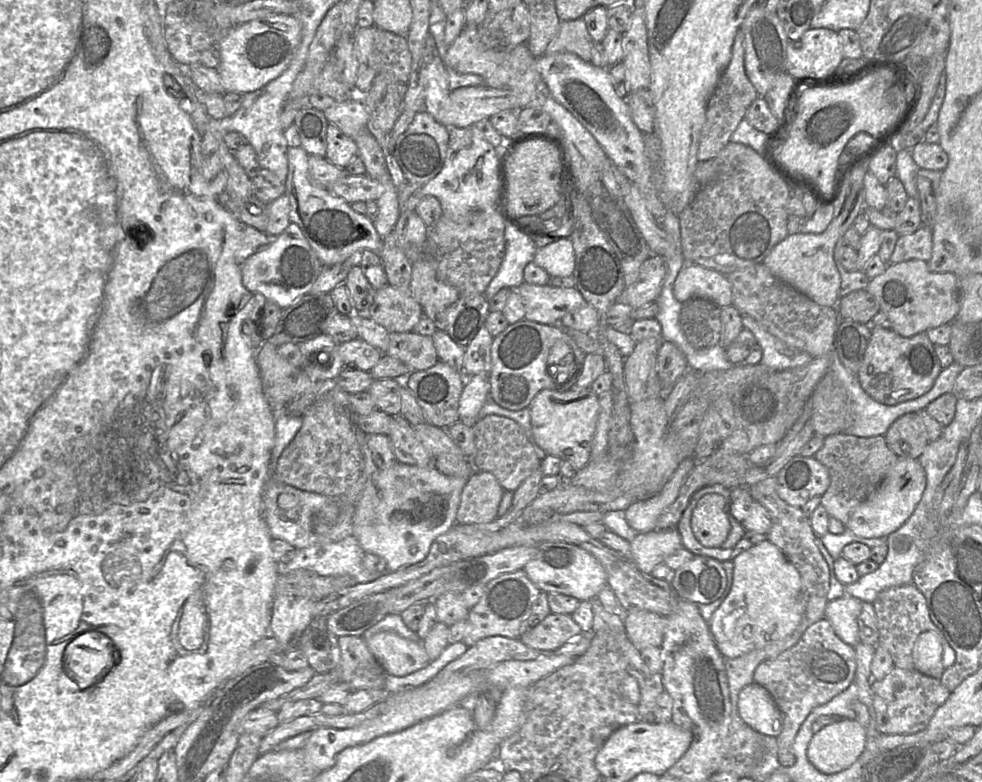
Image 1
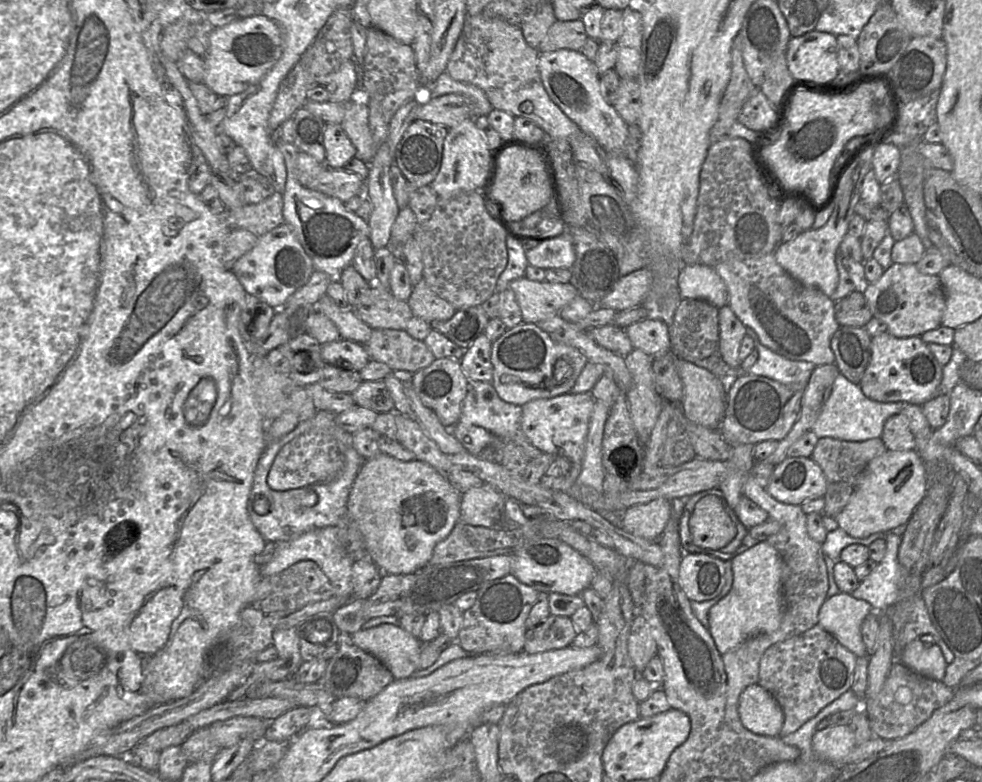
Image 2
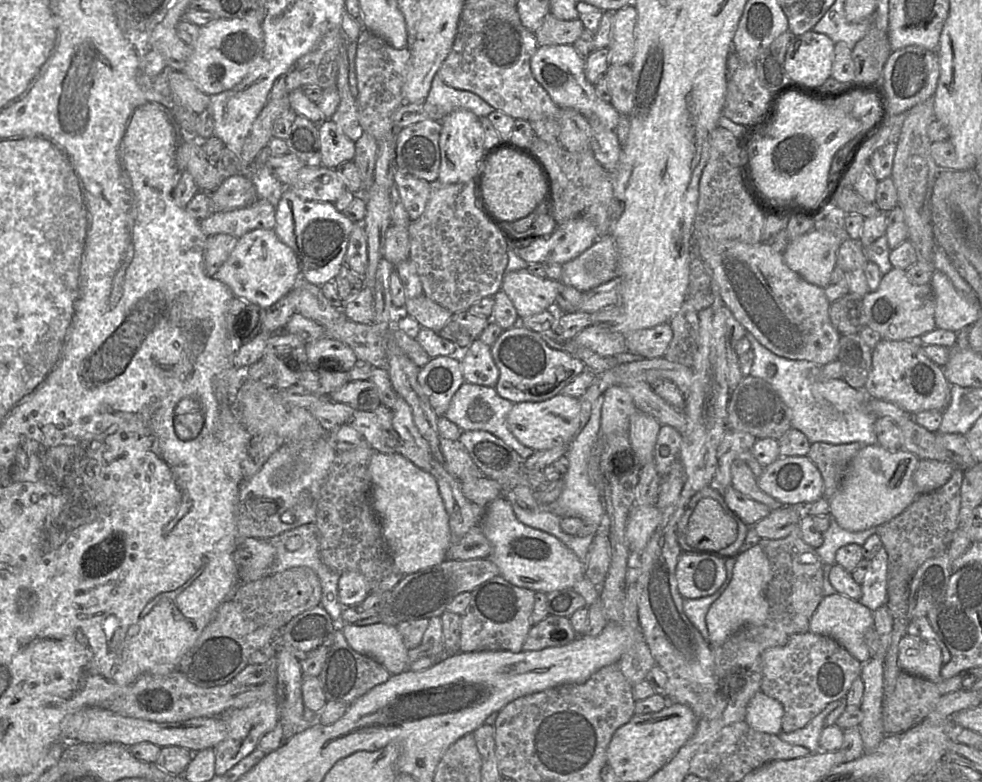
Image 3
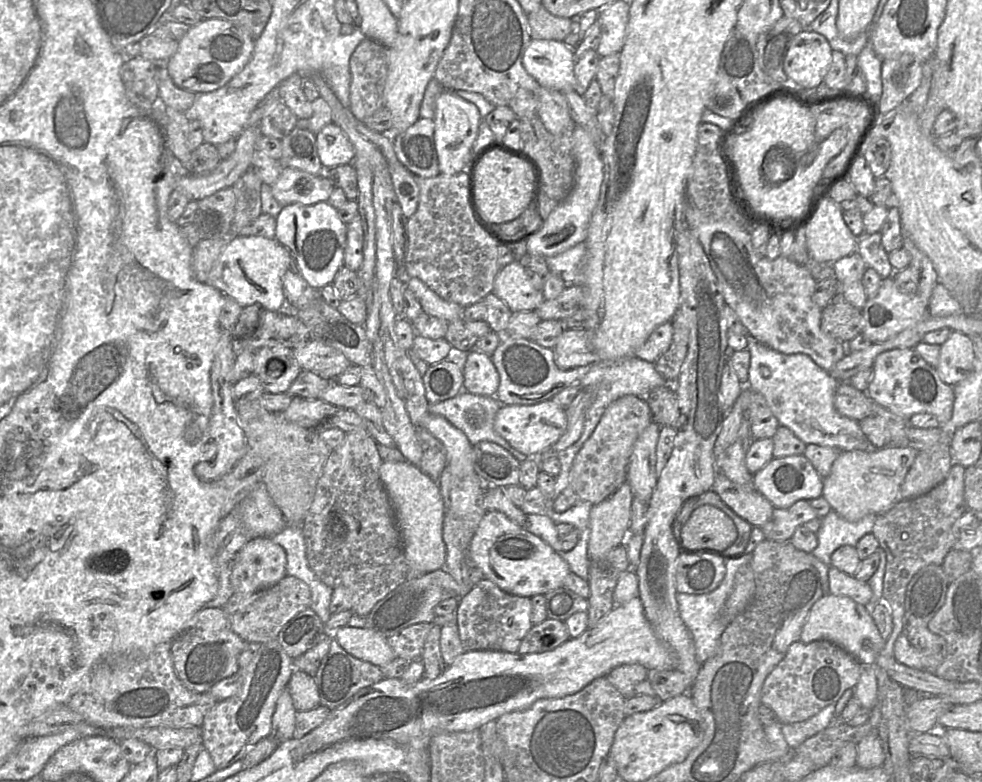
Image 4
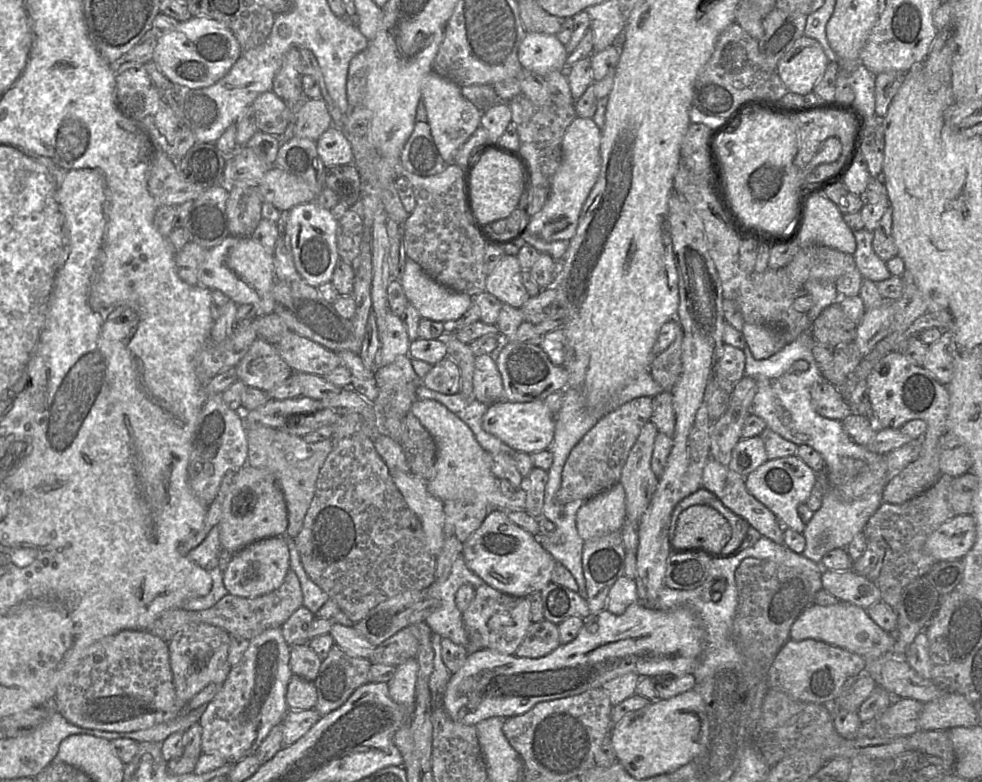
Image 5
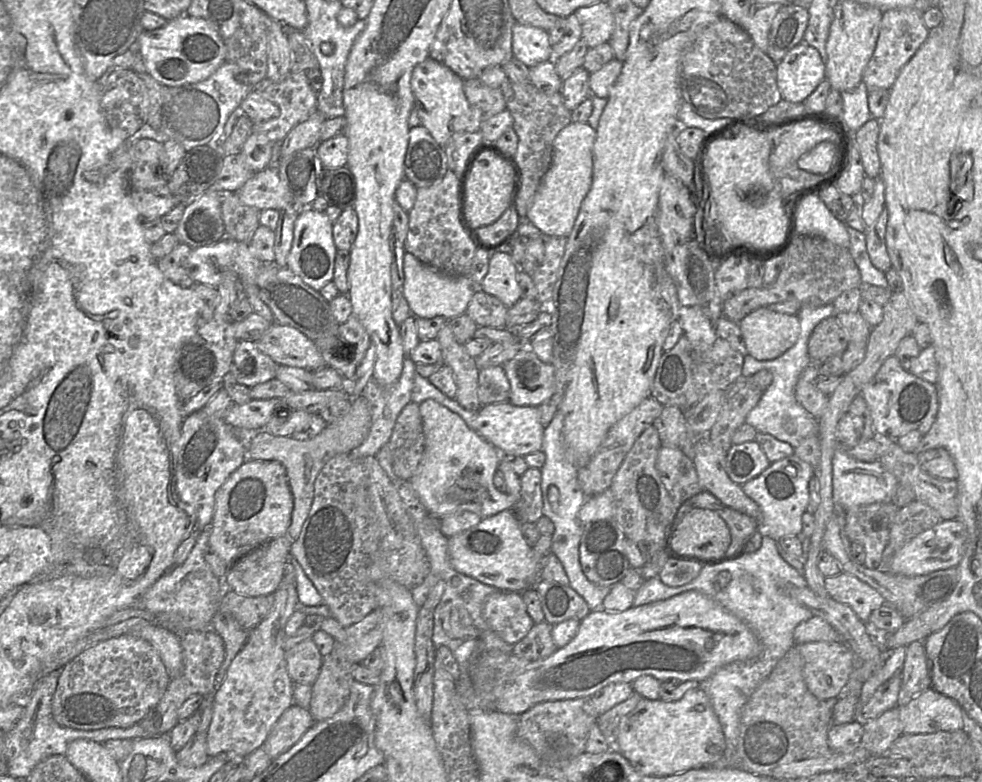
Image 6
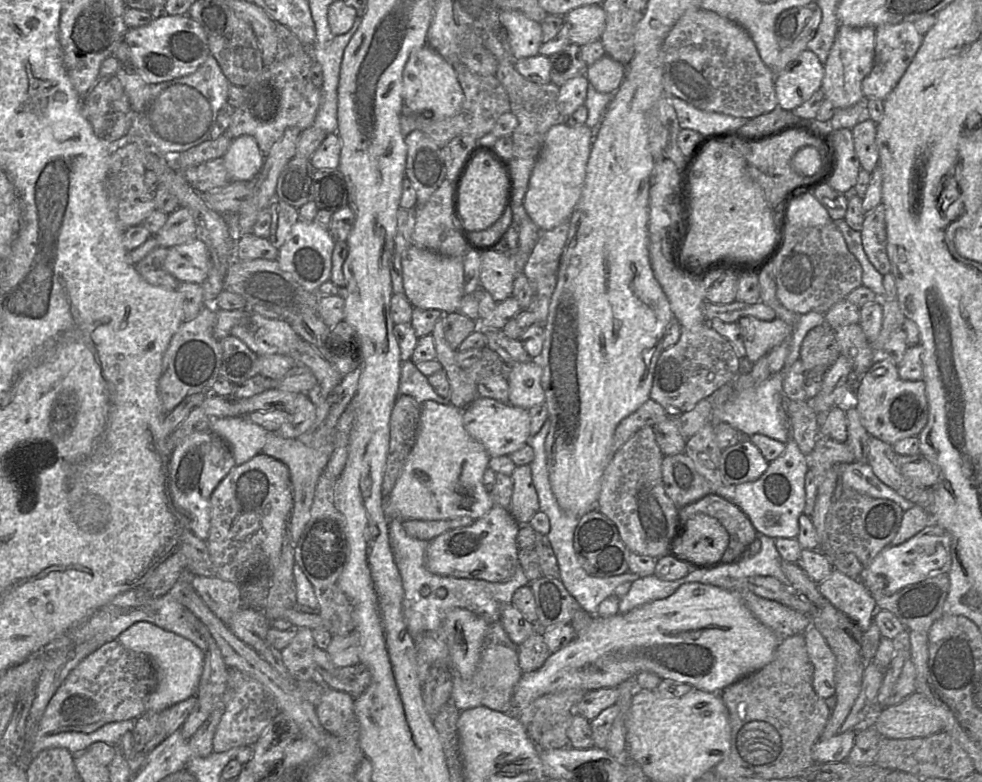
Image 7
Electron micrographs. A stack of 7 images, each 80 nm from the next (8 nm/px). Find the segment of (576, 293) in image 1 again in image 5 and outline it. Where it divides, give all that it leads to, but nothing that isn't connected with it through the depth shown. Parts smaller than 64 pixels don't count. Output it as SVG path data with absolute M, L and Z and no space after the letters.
M504 254L487 276L485 291L495 296L503 304L521 308L530 298L522 283L522 271L516 256Z

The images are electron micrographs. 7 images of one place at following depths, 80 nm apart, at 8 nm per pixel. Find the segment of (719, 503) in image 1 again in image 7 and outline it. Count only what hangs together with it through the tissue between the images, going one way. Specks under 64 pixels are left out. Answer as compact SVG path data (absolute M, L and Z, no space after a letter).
M706 514L690 517L673 541L672 552L694 564L719 563L729 545L729 534L715 518Z

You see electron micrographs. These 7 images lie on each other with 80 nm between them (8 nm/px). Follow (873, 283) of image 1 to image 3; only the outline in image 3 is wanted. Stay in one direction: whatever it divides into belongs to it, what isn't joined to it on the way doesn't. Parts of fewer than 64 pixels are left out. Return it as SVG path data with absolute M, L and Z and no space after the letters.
M892 268L883 275L878 288L869 291L862 299L866 325L879 333L881 339L900 341L917 340L936 329L935 299L930 283L916 285L909 281L906 270Z

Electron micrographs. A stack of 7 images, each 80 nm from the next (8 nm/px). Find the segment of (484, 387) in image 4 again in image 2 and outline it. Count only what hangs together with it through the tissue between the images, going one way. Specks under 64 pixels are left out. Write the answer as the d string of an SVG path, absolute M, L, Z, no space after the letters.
M484 333L480 334L465 350L461 367L468 380L491 383L493 366L491 363L491 342Z

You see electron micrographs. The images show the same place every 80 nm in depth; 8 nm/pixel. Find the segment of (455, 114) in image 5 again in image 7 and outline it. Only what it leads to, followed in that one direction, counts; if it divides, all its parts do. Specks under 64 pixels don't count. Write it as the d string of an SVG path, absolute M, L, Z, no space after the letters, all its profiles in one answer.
M425 45L414 51L403 70L402 96L404 107L415 114L431 111L431 119L443 119L458 113L464 101L464 94L454 67L433 50Z

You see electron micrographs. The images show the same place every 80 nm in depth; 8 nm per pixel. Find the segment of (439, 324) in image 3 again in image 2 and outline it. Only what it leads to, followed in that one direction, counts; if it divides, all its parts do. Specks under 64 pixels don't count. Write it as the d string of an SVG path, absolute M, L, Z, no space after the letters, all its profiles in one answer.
M424 279L412 287L412 292L407 302L414 317L428 323L435 320L447 321L456 312L454 306L434 293Z

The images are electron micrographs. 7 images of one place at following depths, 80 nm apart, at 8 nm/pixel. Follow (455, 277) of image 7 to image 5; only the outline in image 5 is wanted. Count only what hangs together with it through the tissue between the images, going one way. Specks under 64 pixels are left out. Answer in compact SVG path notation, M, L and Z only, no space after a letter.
M408 257L400 282L405 297L421 318L444 322L449 326L473 304L473 297L438 283Z

